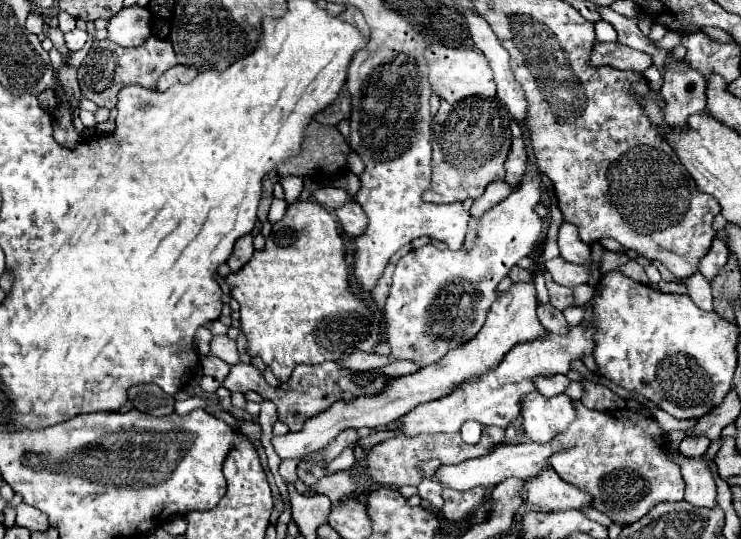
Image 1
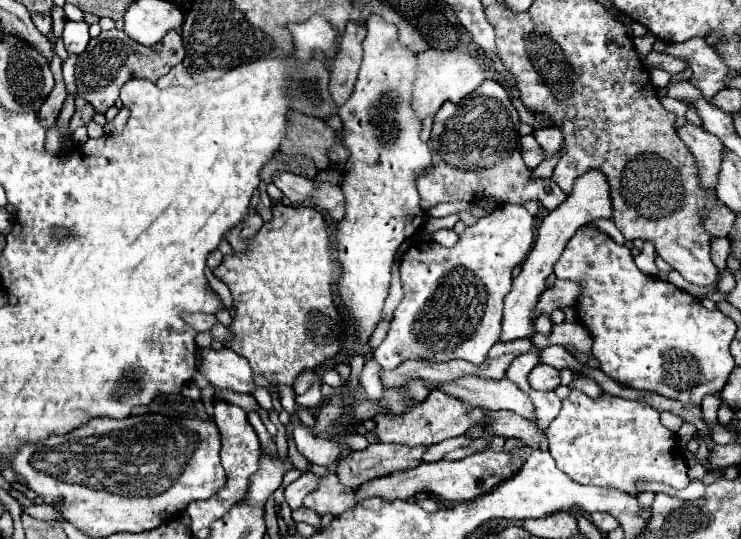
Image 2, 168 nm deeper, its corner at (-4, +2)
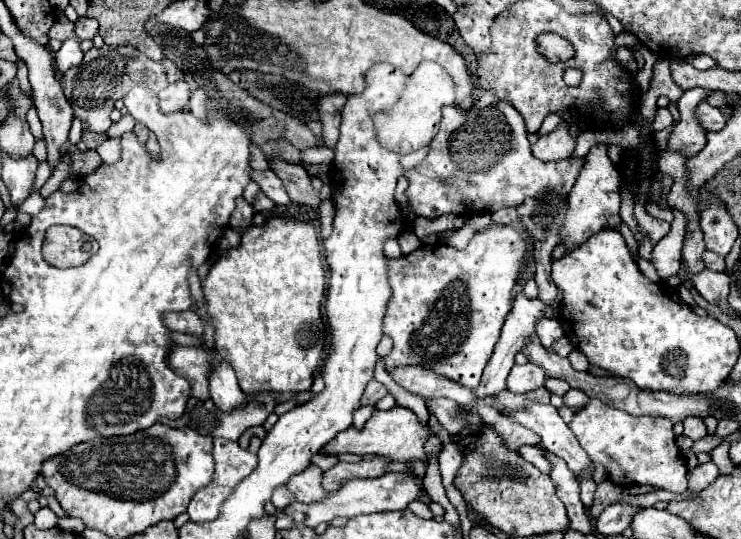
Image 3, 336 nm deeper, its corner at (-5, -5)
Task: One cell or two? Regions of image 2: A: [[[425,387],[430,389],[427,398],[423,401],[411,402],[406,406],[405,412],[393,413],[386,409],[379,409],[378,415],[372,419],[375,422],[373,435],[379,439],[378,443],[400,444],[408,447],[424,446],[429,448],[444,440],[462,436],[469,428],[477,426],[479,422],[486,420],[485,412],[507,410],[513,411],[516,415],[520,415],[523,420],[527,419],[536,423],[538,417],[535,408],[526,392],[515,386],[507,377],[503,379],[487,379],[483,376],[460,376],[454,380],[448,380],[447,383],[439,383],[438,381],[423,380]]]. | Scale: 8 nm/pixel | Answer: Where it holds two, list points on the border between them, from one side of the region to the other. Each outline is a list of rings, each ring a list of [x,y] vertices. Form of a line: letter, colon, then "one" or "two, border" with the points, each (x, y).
A: two, border (430, 390), (433, 387), (439, 388), (462, 402), (487, 410)

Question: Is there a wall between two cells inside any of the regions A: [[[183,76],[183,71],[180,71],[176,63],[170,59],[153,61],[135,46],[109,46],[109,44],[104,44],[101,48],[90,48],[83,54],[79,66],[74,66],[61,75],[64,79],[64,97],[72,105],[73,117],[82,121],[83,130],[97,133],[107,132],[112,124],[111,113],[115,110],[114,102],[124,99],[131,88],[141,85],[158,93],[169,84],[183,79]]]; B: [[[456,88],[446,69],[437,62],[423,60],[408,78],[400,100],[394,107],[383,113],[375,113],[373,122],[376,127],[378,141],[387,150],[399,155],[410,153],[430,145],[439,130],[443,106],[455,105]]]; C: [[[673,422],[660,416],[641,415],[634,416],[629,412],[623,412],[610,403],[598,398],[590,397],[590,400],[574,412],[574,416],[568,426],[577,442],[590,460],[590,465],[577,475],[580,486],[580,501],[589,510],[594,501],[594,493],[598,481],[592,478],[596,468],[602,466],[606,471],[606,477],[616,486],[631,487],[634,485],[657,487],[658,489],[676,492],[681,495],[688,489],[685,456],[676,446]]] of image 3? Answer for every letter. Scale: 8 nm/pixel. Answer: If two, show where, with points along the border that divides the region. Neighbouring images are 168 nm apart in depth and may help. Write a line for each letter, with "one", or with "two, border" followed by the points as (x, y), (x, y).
A: one
B: one
C: one

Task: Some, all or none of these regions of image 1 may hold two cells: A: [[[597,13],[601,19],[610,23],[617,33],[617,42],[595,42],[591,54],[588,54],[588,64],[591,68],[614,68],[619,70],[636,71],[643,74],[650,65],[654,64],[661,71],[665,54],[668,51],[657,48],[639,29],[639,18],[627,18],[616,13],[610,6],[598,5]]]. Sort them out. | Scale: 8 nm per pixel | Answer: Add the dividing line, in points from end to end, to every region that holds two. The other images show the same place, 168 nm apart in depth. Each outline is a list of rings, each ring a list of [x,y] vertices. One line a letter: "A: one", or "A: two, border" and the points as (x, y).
A: two, border (617, 42), (649, 53), (652, 63)

